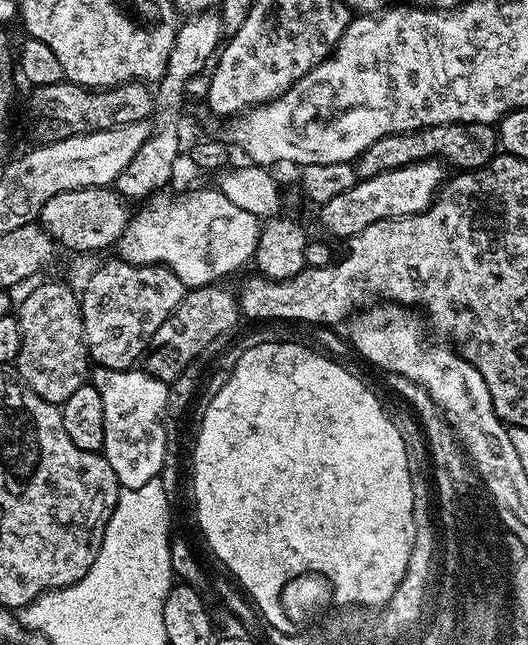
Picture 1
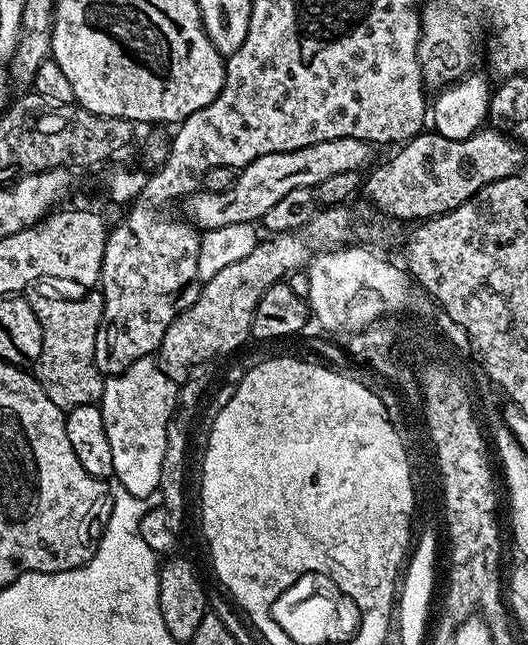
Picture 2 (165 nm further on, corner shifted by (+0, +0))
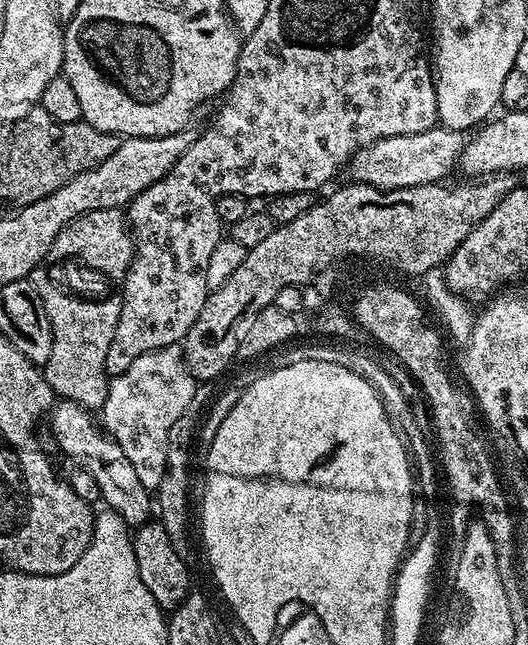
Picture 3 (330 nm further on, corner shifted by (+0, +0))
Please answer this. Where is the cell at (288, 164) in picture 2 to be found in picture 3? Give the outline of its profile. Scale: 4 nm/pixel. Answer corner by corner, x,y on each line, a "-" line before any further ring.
437,126
430,130
422,130
418,134
402,134
376,140
372,144
357,150
352,159
346,165
346,172
349,172
351,179
358,184
369,184
375,188
386,190
398,190
399,188
413,188
423,184
441,183
460,163
460,155
464,153
466,143
465,133
455,132
443,126

